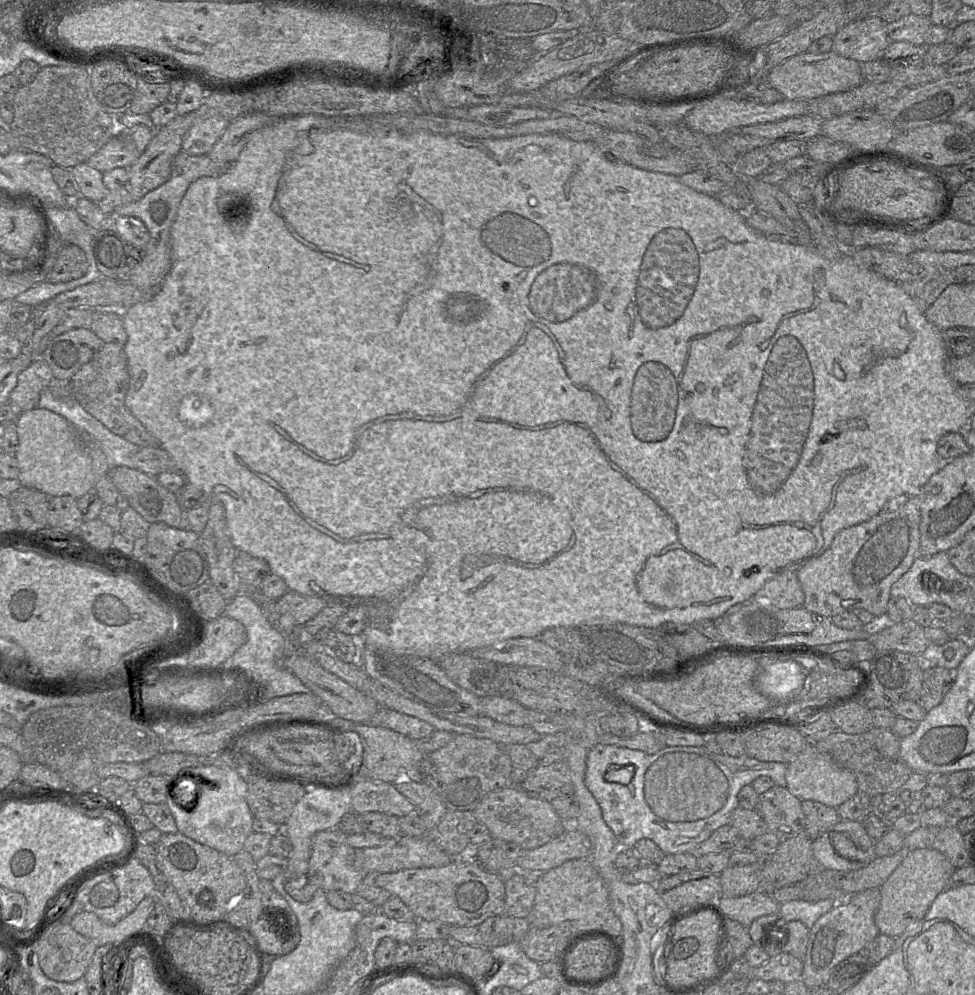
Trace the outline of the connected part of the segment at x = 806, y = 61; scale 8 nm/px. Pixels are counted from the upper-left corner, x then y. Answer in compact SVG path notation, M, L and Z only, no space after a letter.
M834 50L826 53L806 51L776 65L767 76L768 82L788 100L813 99L848 91L864 82L862 64Z

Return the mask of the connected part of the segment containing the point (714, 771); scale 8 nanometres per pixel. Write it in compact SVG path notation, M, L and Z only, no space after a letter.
M597 744L587 755L585 784L598 802L603 819L616 836L620 849L632 849L639 840L647 838L655 842L666 855L696 852L697 846L707 840L714 831L731 822L733 811L739 807L738 794L742 787L752 784L760 776L770 777L774 785L786 787L786 769L787 764L785 763L764 762L747 755L732 757L725 753L715 754L708 751L704 746L666 746L654 754L647 754L640 750L632 750L616 745Z

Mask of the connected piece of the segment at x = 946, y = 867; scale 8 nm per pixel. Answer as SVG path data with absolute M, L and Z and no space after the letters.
M931 847L909 851L901 864L879 888L881 900L874 920L880 934L893 938L921 921L936 897L949 887L956 868L949 859Z

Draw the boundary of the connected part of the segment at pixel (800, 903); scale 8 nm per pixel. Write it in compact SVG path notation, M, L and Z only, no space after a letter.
M828 898L810 902L806 900L793 900L782 903L779 916L781 922L800 921L808 929L823 915L828 913L839 902L839 898Z

